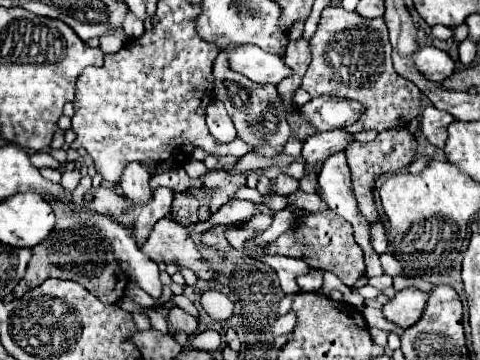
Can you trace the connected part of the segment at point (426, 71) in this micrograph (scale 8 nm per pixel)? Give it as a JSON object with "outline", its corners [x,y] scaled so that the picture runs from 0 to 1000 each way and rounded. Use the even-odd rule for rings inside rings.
{"outline":[[[904,128],[871,133],[858,150],[858,172],[863,172],[867,194],[900,228],[921,228],[925,217],[933,217],[946,200],[946,167],[929,144],[913,139]]]}

